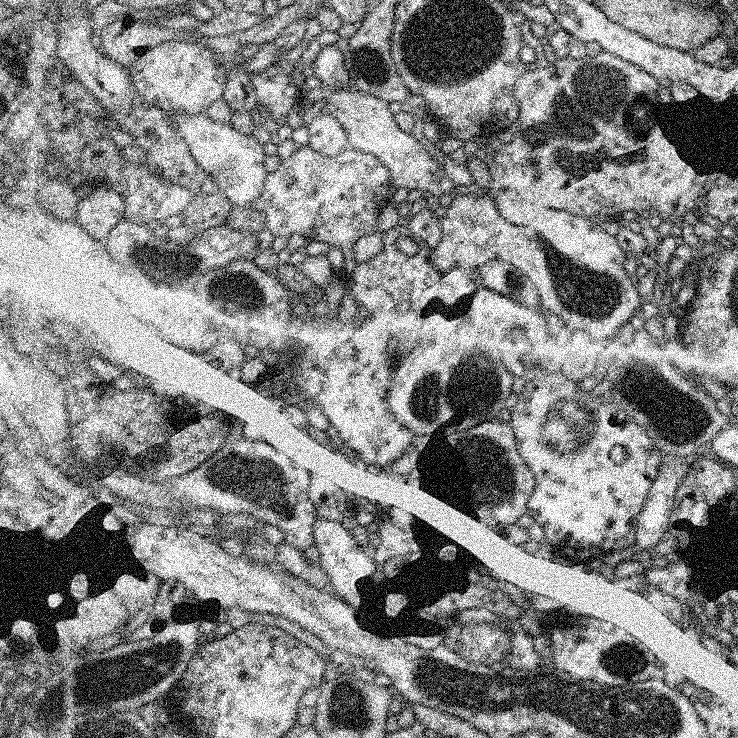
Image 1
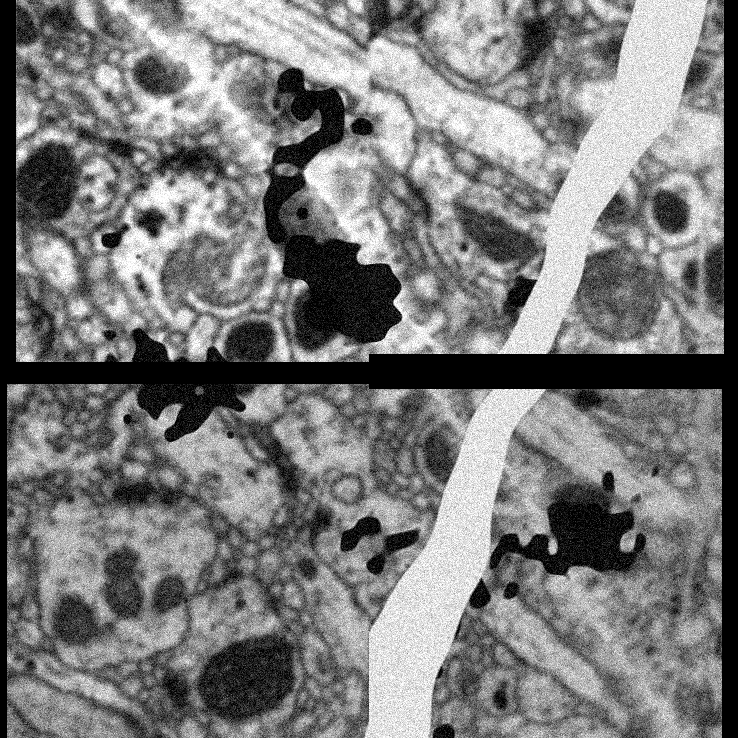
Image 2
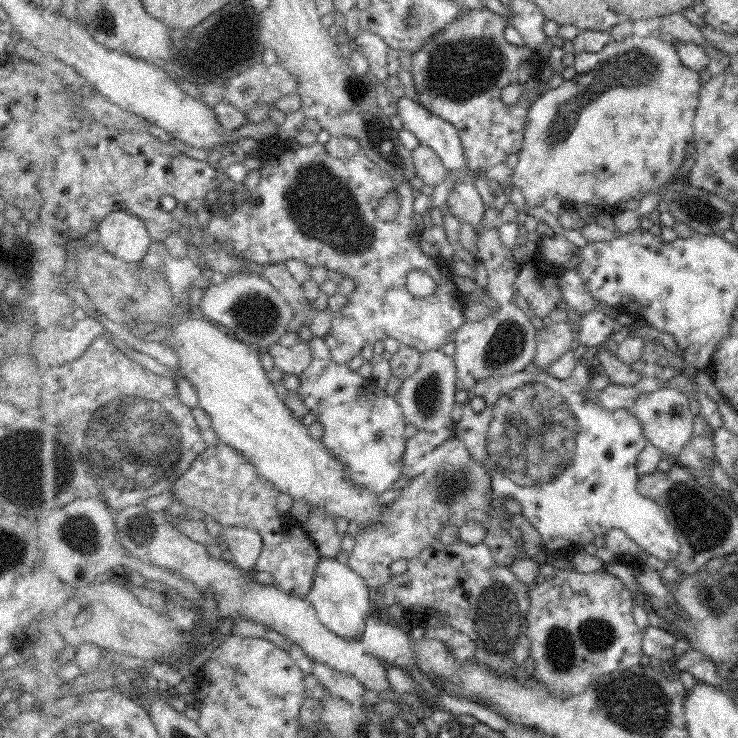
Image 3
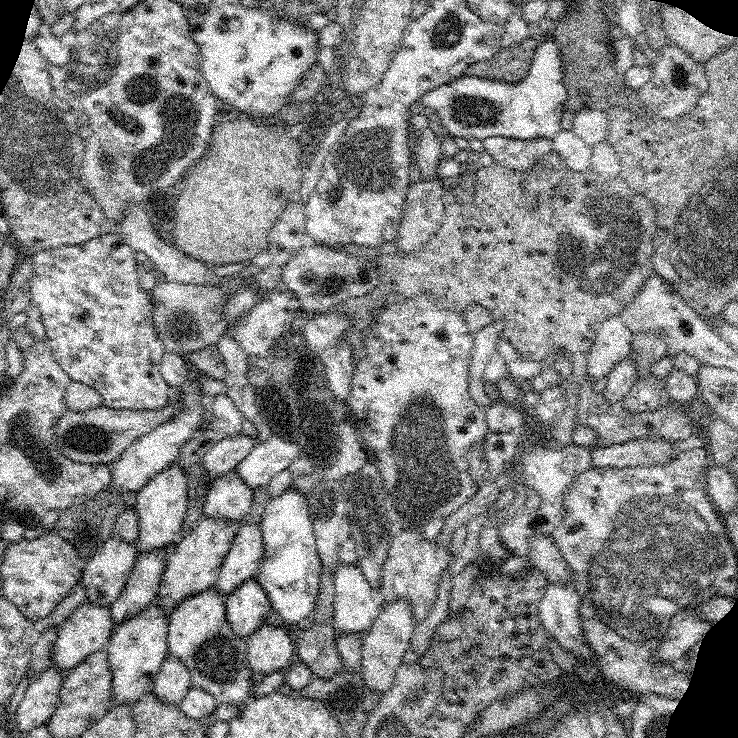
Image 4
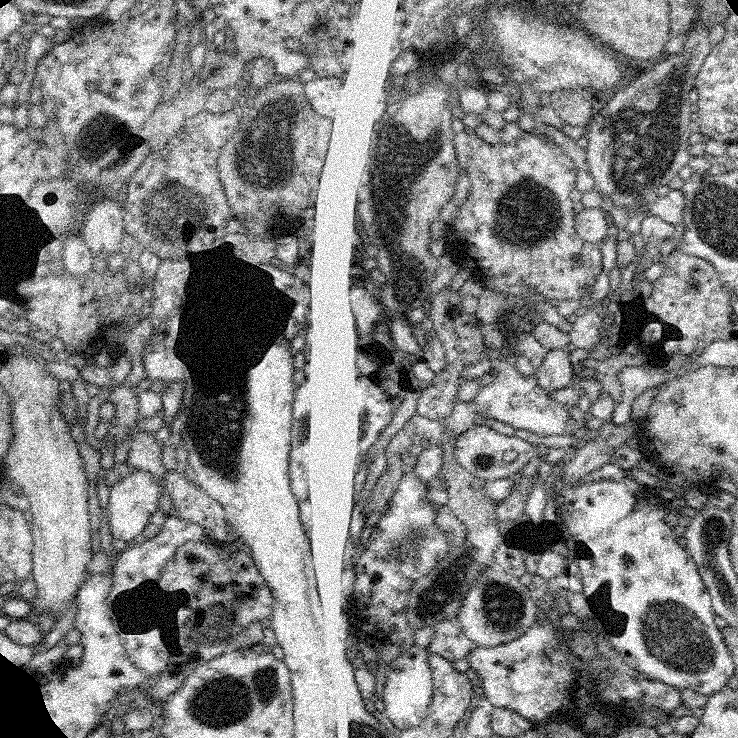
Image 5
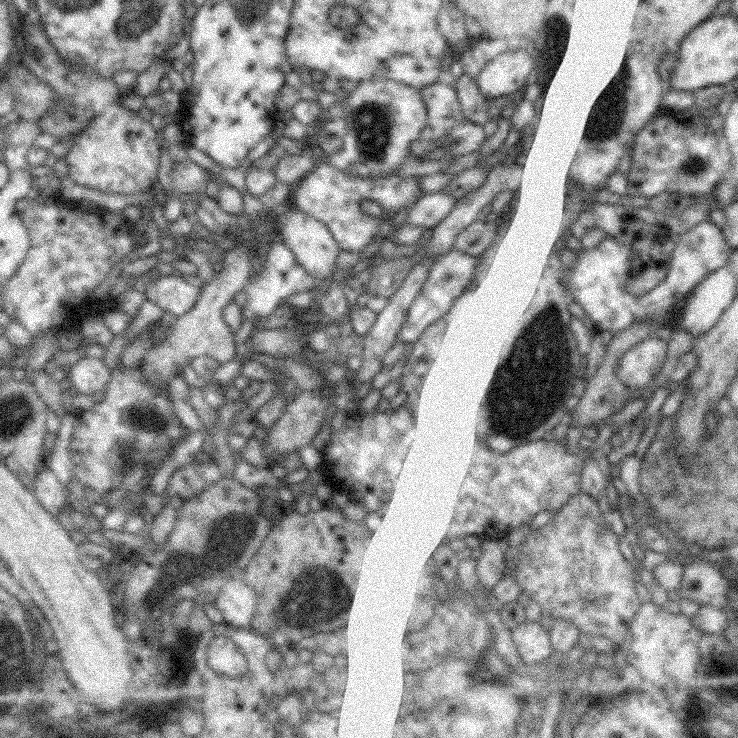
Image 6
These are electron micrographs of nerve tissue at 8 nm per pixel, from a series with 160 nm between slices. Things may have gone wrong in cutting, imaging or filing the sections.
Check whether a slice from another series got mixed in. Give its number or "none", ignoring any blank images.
4

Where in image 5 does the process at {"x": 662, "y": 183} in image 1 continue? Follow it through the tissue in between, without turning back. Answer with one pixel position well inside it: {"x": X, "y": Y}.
{"x": 718, "y": 429}

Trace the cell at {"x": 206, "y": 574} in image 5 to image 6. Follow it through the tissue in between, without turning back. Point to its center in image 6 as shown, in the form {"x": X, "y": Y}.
{"x": 654, "y": 236}

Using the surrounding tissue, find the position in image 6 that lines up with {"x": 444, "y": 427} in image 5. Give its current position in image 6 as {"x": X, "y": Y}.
{"x": 332, "y": 286}

